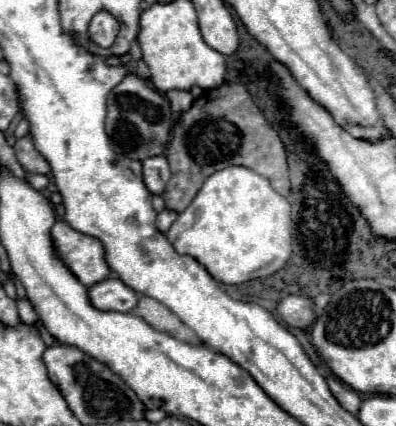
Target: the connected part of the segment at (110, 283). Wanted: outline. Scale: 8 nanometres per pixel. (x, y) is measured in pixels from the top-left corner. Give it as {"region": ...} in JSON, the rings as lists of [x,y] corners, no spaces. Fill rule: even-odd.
{"region":[[[105,278],[89,288],[89,300],[97,310],[129,312],[137,306],[137,292],[119,278]]]}

